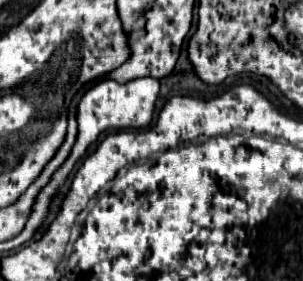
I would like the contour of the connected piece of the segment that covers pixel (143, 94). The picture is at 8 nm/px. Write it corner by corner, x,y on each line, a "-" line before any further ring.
104,78
100,82
96,82
90,90
84,92
84,96
80,98
78,102
78,114
76,114
76,120
78,120
78,138
76,138
76,144
70,152
70,156
66,158
66,162
52,174
52,182
48,182
42,190
40,190
40,202
44,206
50,204
50,198
52,194
64,184
68,172
74,168
74,164
78,162
78,158
86,152
86,148
98,140
98,136
106,130
140,130
150,126
150,120
152,120
152,114
154,114
154,102
156,102
156,96
158,96
158,90
160,90
160,84
156,78
136,78
136,82
126,82
126,84
118,84
116,80
110,80
110,78

